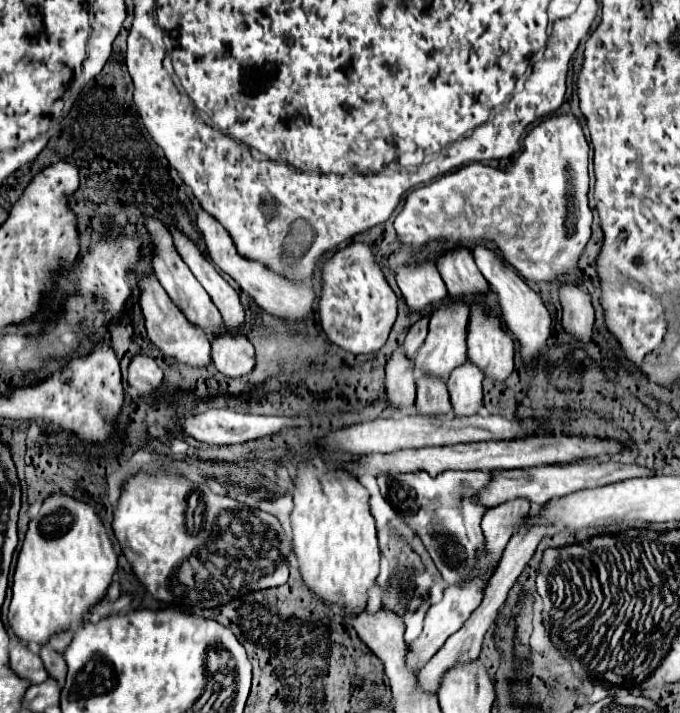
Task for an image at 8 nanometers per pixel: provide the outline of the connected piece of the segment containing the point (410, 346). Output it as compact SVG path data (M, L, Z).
M424 316L422 320L418 320L418 322L410 328L410 332L408 332L406 340L404 340L404 354L406 354L410 360L414 360L416 350L424 344L426 334L428 334L428 318Z

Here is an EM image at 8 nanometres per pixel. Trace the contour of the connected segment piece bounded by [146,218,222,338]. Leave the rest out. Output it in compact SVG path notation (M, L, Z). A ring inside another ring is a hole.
M148 218L146 220L146 226L154 238L154 244L156 244L156 250L154 250L154 258L152 258L152 266L154 266L154 274L156 278L160 280L162 288L168 292L168 296L172 298L172 302L186 314L186 318L190 320L190 324L194 326L200 326L208 332L210 338L214 338L220 330L222 330L222 316L218 312L218 308L214 306L214 302L210 300L208 292L200 286L200 282L192 276L192 272L188 270L188 266L182 262L180 254L176 252L174 248L174 242L172 242L172 234L154 218Z

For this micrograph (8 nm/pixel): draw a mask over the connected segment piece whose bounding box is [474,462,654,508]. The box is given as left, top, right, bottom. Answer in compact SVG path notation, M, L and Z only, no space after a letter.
M598 462L598 464L566 464L566 466L534 466L524 470L496 470L492 472L490 482L474 496L474 500L486 508L492 508L494 504L502 504L506 500L524 496L532 504L544 504L548 500L560 498L568 492L578 492L584 488L598 488L612 482L620 482L626 478L636 476L650 476L654 472L634 466L634 464L614 464L614 462Z

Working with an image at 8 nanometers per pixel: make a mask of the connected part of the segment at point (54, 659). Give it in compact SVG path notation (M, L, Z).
M42 646L40 648L40 658L46 666L46 672L50 678L58 680L58 686L62 688L64 684L64 678L66 678L66 662L64 662L64 656L54 652L50 646Z

